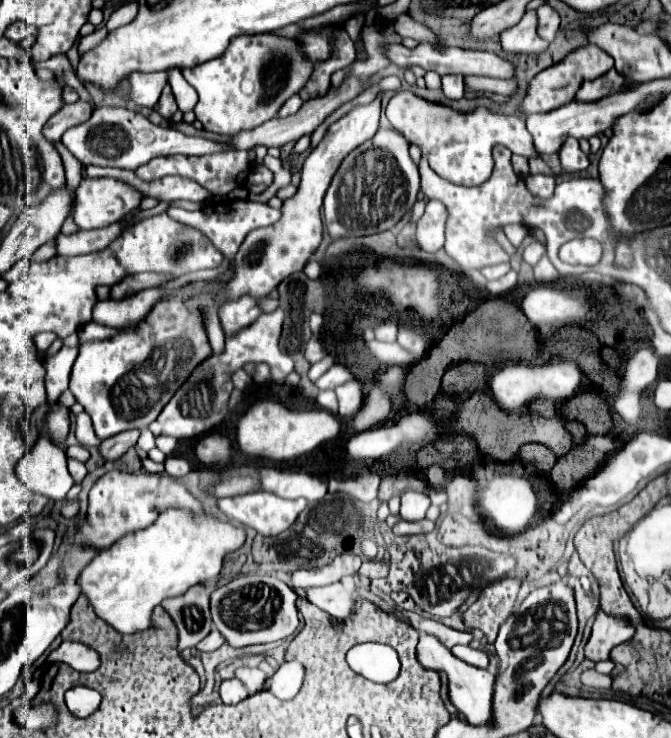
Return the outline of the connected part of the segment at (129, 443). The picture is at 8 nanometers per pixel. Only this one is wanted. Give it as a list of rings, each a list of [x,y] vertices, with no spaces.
[[[128,430],[128,432],[120,432],[104,442],[100,442],[98,452],[100,456],[108,462],[108,460],[118,460],[122,454],[126,454],[128,448],[136,446],[136,440],[140,436],[140,430]]]

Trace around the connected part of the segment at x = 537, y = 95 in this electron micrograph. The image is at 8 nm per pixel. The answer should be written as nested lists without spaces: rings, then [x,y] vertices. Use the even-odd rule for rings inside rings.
[[[586,44],[586,46],[580,46],[576,48],[574,52],[570,52],[566,58],[562,58],[560,62],[552,64],[550,68],[542,70],[540,74],[534,76],[534,80],[530,82],[530,88],[528,88],[528,94],[522,102],[522,112],[524,114],[534,114],[534,112],[550,112],[554,108],[560,108],[564,106],[566,102],[574,100],[580,84],[584,80],[594,80],[602,74],[606,74],[610,68],[614,66],[614,60],[612,56],[608,56],[604,50],[600,50],[598,46],[592,46],[592,44]]]

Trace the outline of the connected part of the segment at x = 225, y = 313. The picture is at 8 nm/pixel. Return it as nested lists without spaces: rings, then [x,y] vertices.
[[[242,296],[236,302],[226,302],[224,306],[220,306],[220,324],[224,334],[232,336],[240,332],[240,328],[250,326],[260,314],[262,310],[258,308],[258,300],[250,296]]]

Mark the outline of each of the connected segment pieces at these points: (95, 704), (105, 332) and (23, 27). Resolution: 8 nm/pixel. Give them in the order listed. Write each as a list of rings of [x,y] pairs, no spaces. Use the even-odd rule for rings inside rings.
[[[77,685],[65,693],[65,702],[72,714],[83,719],[99,707],[100,693],[92,688]]]
[[[88,322],[84,324],[80,330],[78,330],[78,336],[80,336],[80,342],[90,342],[90,340],[104,340],[112,334],[116,334],[118,330],[114,328],[108,328],[104,324],[98,324],[98,322]]]
[[[14,22],[14,24],[10,24],[10,26],[6,28],[4,38],[12,40],[12,42],[22,42],[22,40],[24,40],[26,36],[30,36],[30,34],[34,34],[34,28],[32,28],[32,26],[28,26],[26,22]]]

